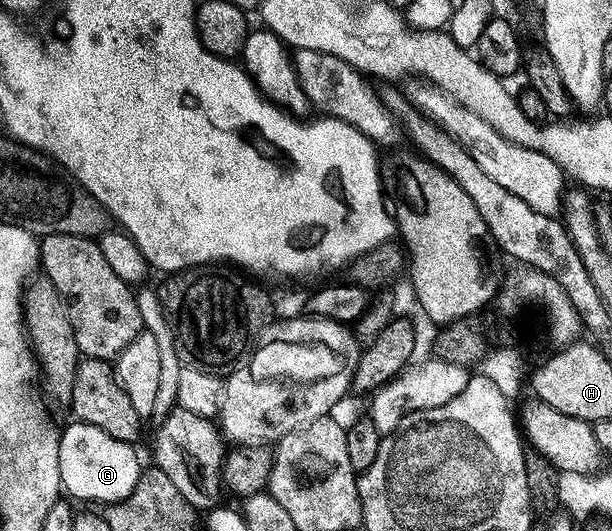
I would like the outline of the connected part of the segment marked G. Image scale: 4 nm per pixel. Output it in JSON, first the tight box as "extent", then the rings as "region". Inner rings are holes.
{"extent":[59,420,143,503],"region":[[[78,420],[72,424],[60,430],[59,471],[64,492],[70,493],[70,498],[78,497],[81,501],[112,503],[127,499],[143,472],[143,464],[133,450],[136,448],[128,441],[107,435],[94,425]]]}

